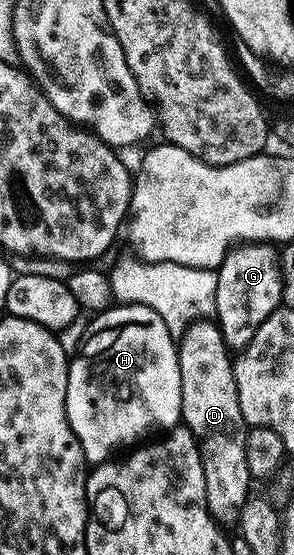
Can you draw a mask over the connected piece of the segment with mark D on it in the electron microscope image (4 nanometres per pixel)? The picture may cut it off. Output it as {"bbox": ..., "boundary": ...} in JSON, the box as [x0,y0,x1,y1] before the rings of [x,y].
{"bbox":[177,321,252,529],"boundary":[[[199,321],[186,330],[177,344],[178,364],[180,365],[180,385],[182,386],[181,422],[194,435],[198,442],[198,452],[204,465],[204,485],[206,504],[214,522],[230,529],[237,524],[246,500],[251,498],[250,483],[252,476],[248,469],[248,457],[244,453],[247,426],[244,413],[240,413],[240,393],[236,393],[234,359],[231,348],[227,347],[222,328],[214,321]]]}

